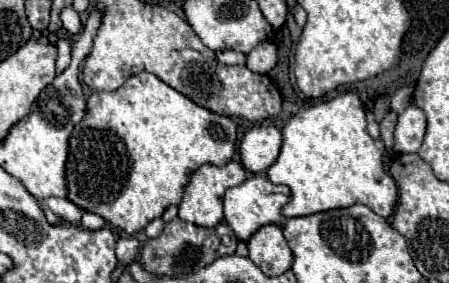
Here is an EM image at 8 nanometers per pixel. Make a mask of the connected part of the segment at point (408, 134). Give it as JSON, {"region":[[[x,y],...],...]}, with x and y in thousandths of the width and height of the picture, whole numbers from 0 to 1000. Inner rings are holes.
{"region":[[[911,371],[889,406],[889,428],[880,449],[875,534],[889,548],[929,541],[947,484],[947,449],[951,449],[951,420],[947,420],[942,385],[933,385],[929,371]]]}

